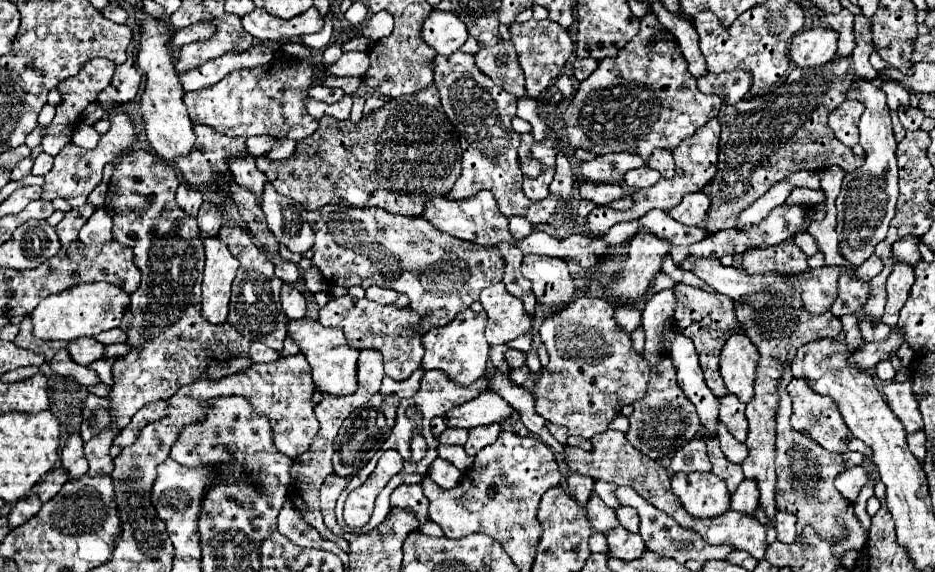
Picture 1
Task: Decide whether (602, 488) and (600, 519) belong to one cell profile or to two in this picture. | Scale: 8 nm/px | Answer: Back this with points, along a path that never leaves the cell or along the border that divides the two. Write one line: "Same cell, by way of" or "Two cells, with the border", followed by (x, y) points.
Two cells, with the border (594, 491), (599, 495), (599, 498), (601, 498), (601, 500), (605, 502), (607, 506), (610, 506), (611, 508), (613, 508), (613, 510), (616, 511)

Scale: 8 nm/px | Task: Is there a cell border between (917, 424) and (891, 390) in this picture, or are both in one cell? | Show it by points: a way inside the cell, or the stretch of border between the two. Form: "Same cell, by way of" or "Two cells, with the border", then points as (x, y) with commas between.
Same cell, by way of (918, 422), (911, 414)

